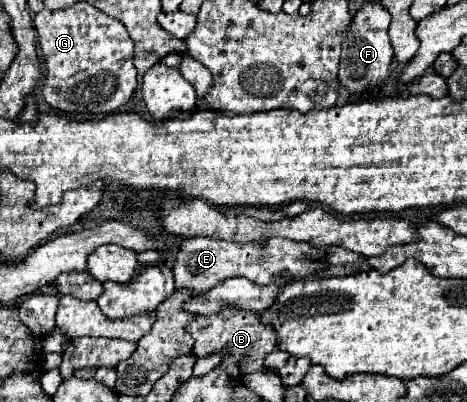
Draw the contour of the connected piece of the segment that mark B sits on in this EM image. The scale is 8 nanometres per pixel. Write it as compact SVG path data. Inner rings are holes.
M227 307L219 315L209 315L209 317L199 315L193 323L187 325L187 331L195 339L193 353L197 357L209 357L213 353L221 353L223 361L219 367L231 379L239 379L243 371L261 371L265 357L275 349L275 343L277 343L277 335L273 327L263 325L257 319L257 313L241 311L235 307Z

